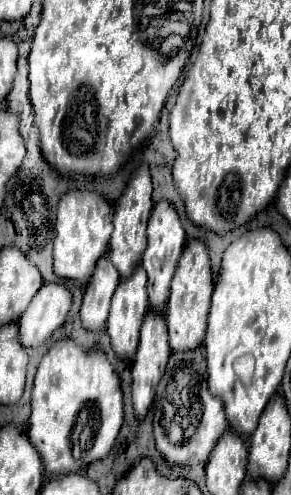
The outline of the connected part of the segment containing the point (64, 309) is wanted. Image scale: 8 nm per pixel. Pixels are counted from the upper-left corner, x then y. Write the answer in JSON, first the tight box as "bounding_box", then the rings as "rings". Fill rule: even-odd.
{"bounding_box":[20,284,72,348],"rings":[[[44,284],[22,318],[20,326],[20,342],[26,348],[42,346],[66,320],[72,304],[72,294],[62,284]]]}

